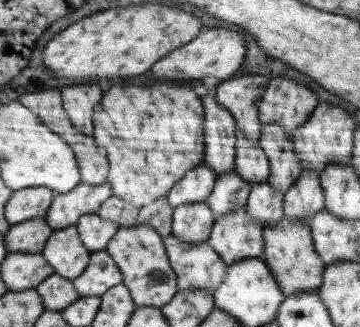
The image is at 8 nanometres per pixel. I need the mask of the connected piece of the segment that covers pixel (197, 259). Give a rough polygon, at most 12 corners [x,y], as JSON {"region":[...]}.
{"region":[[163,241],[179,291],[213,294],[228,268],[208,241]]}

